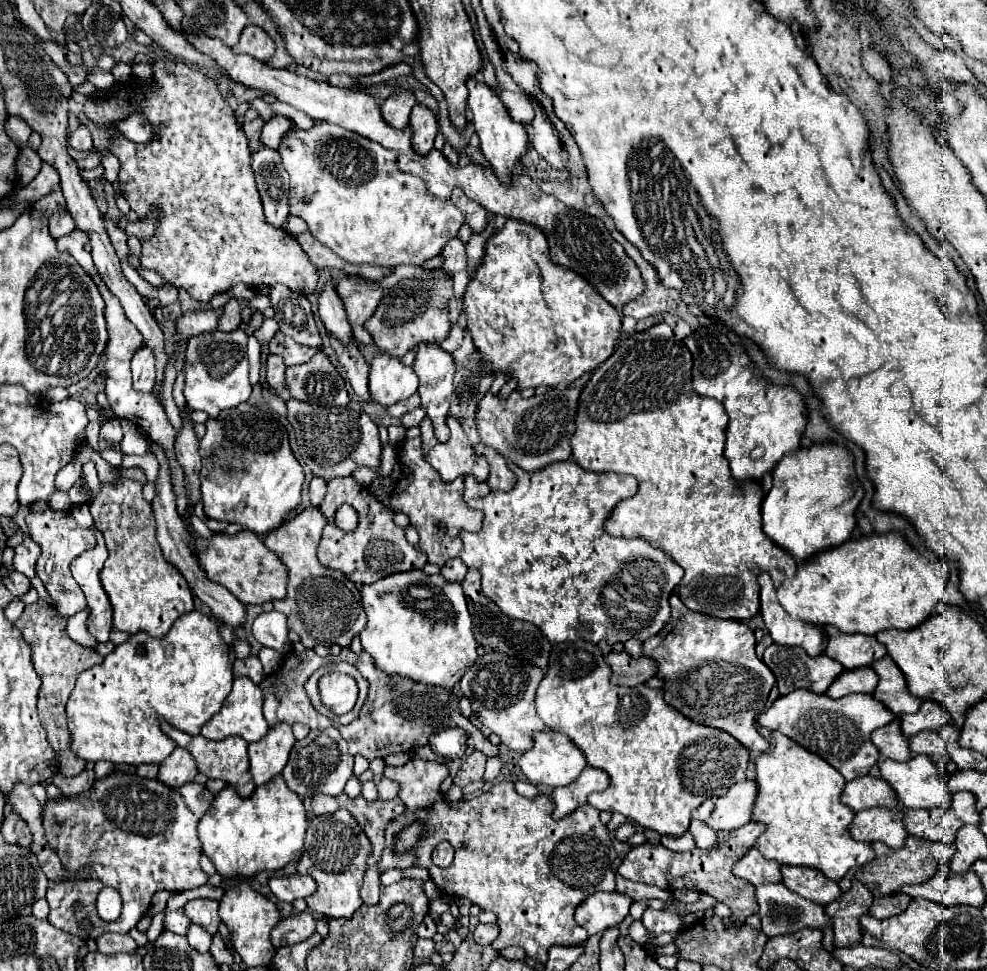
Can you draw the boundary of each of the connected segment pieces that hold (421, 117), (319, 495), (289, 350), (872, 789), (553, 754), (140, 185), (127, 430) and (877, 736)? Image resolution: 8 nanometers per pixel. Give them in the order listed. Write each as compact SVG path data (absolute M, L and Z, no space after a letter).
M416 105L410 115L410 127L414 131L412 135L414 151L420 151L420 155L426 155L434 147L434 137L438 133L436 115L428 107Z
M314 477L310 481L310 501L312 501L312 505L318 507L322 503L324 495L326 495L326 481L320 479L320 477Z
M276 333L274 339L270 341L270 353L276 353L284 359L286 367L292 367L292 365L300 365L300 363L306 363L310 361L312 355L316 355L318 349L312 349L312 347L302 347L300 343L296 343L294 339L286 337L284 333Z
M864 775L864 777L850 781L844 787L842 801L848 807L852 807L854 813L872 809L872 807L888 807L890 809L890 807L898 805L898 797L896 797L894 789L882 777L872 777L872 775Z
M552 729L542 731L534 739L534 747L520 757L520 767L522 767L524 775L528 777L528 781L532 785L544 785L544 787L550 787L550 789L574 783L580 777L580 773L584 771L586 765L588 763L586 763L584 753L566 735L552 731Z
M156 57L152 61L150 83L130 77L124 83L116 83L114 89L116 91L108 97L92 97L92 101L84 105L84 113L100 129L114 127L134 111L144 115L152 125L152 141L148 145L132 143L126 137L114 137L110 147L110 153L120 159L118 187L122 197L130 203L130 209L138 213L138 219L146 219L154 209L160 211L156 233L142 241L142 267L162 273L168 283L186 289L188 295L200 303L208 303L216 293L224 293L236 283L244 283L250 289L280 283L298 293L314 293L318 269L308 261L298 241L284 229L270 227L262 215L262 203L250 167L252 153L248 149L248 137L234 117L234 109L218 91L218 85L182 61Z
M120 419L120 425L124 429L124 439L122 439L122 453L124 455L144 455L146 453L146 433L138 427L134 427L134 423Z
M894 719L886 727L874 731L872 741L880 749L882 757L886 757L886 759L908 761L912 757L910 747L908 747L908 739L902 735L902 729L900 729L900 719Z

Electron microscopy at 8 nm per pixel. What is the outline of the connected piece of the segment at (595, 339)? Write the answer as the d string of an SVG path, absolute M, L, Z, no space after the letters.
M508 219L506 225L490 237L484 263L464 293L464 313L468 317L466 329L474 345L482 353L482 359L492 363L490 371L496 375L508 373L518 379L518 391L538 385L570 385L574 379L596 369L614 351L622 319L582 275L552 263L546 235L542 235L536 225L518 219Z

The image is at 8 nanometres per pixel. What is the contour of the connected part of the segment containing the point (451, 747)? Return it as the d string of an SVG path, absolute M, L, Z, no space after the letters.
M444 729L430 737L430 747L436 755L446 759L458 759L466 751L466 735L462 729Z

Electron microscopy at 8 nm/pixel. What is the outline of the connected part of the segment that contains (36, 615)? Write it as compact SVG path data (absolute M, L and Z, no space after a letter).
M38 599L34 605L26 605L24 613L20 615L20 619L14 623L16 629L22 631L24 639L30 643L32 647L32 659L34 659L34 667L38 669L38 675L42 679L42 687L40 687L40 695L38 695L38 715L40 715L40 723L42 727L46 729L48 733L48 743L50 747L54 749L56 753L56 759L58 759L58 765L62 767L62 775L64 777L74 777L78 773L84 771L86 767L86 761L84 759L78 759L78 755L74 755L70 751L70 731L66 727L66 713L64 713L64 707L68 703L68 697L74 689L74 683L76 683L76 677L102 663L102 655L92 649L92 647L84 647L76 641L72 641L66 633L66 623L64 623L64 617L58 613L42 599Z

